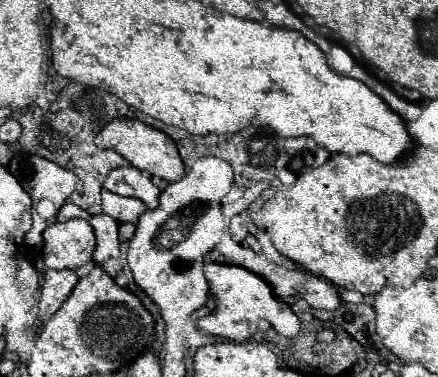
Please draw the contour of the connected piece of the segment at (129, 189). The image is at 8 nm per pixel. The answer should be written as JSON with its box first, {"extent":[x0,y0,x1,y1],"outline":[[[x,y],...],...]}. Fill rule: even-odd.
{"extent":[104,164,158,208],"outline":[[[130,164],[110,170],[110,174],[104,180],[104,188],[120,196],[136,196],[144,200],[148,208],[154,208],[158,202],[158,188],[144,172]]]}

